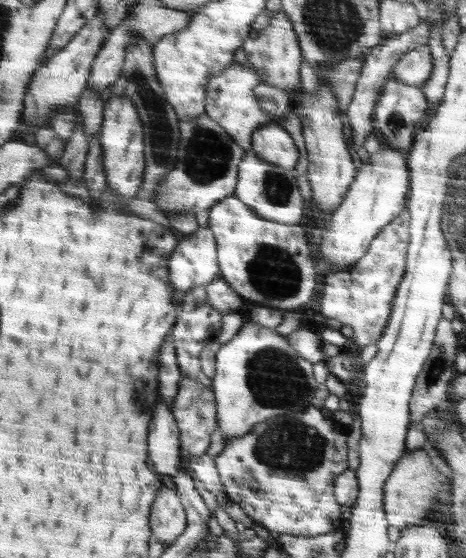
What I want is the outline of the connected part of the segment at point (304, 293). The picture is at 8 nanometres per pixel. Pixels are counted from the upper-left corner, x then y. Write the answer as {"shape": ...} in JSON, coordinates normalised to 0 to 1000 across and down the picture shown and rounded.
{"shape":[[[502,348],[448,375],[446,407],[468,435],[474,496],[521,534],[597,556],[659,548],[678,518],[678,486],[665,464],[657,414],[646,401],[592,400],[549,385]]]}

